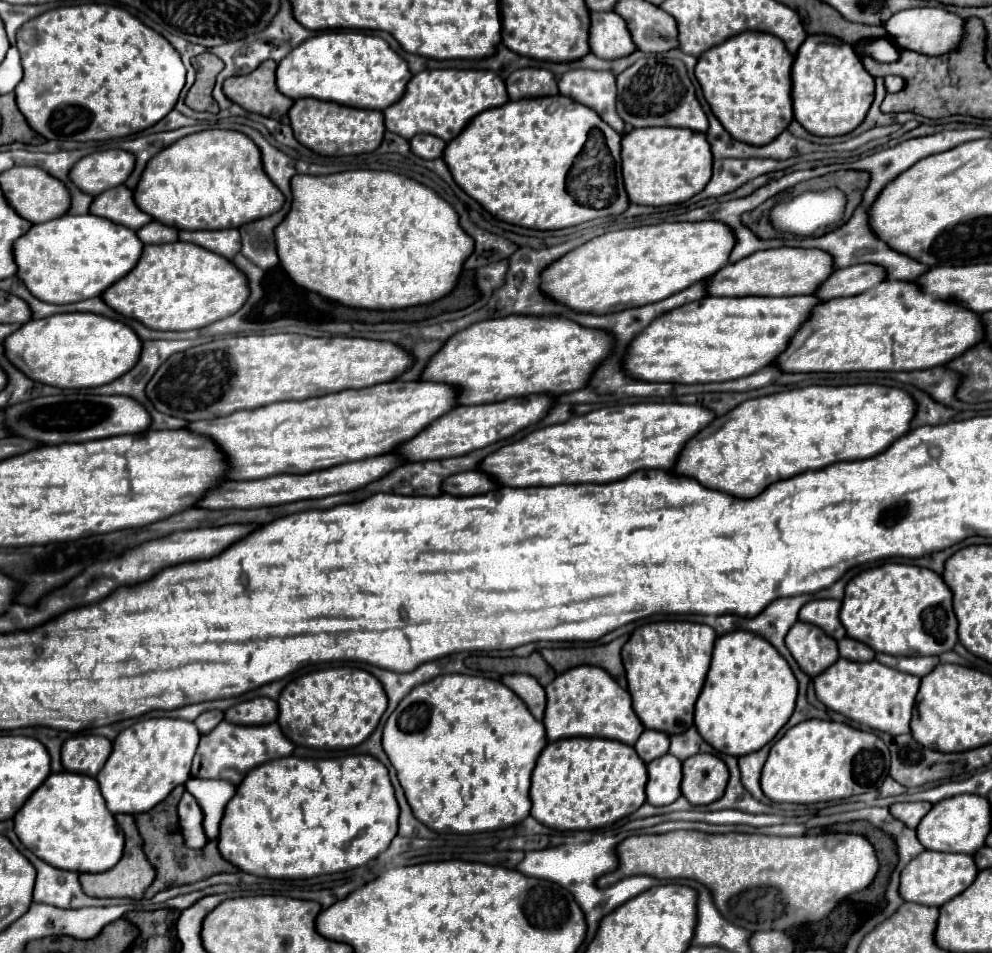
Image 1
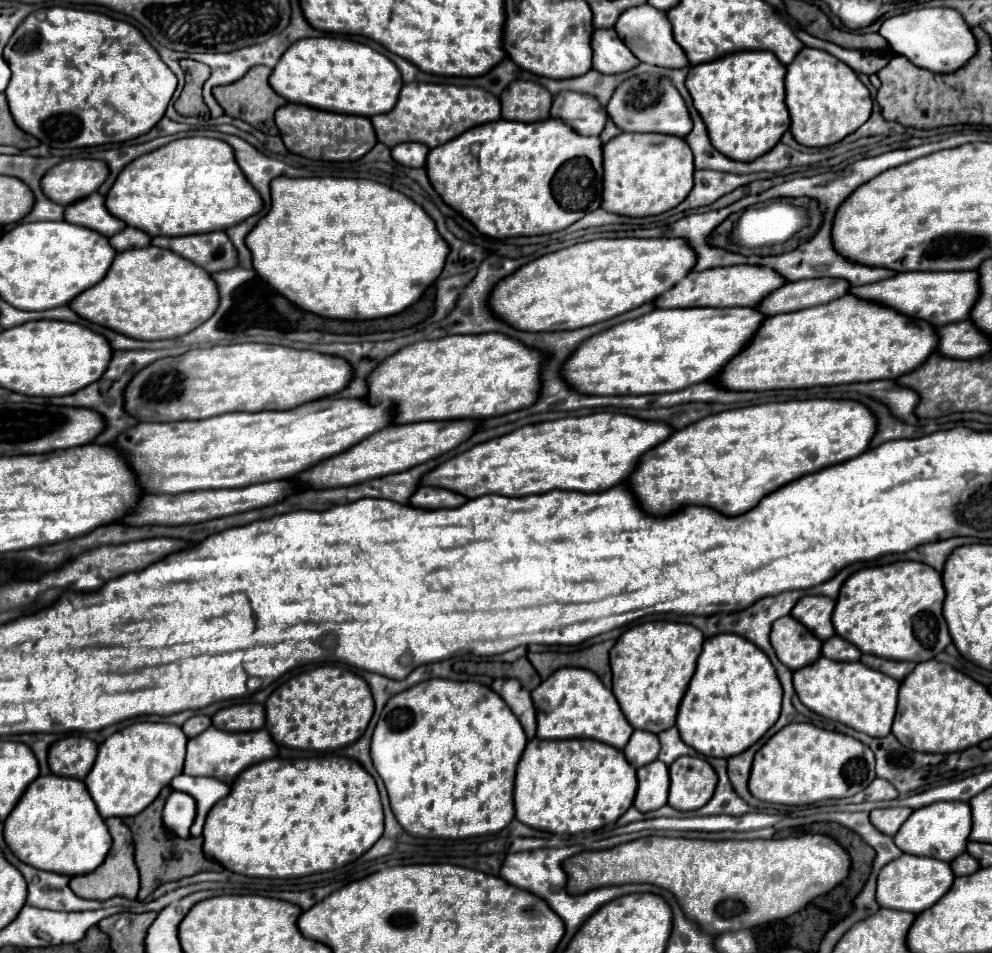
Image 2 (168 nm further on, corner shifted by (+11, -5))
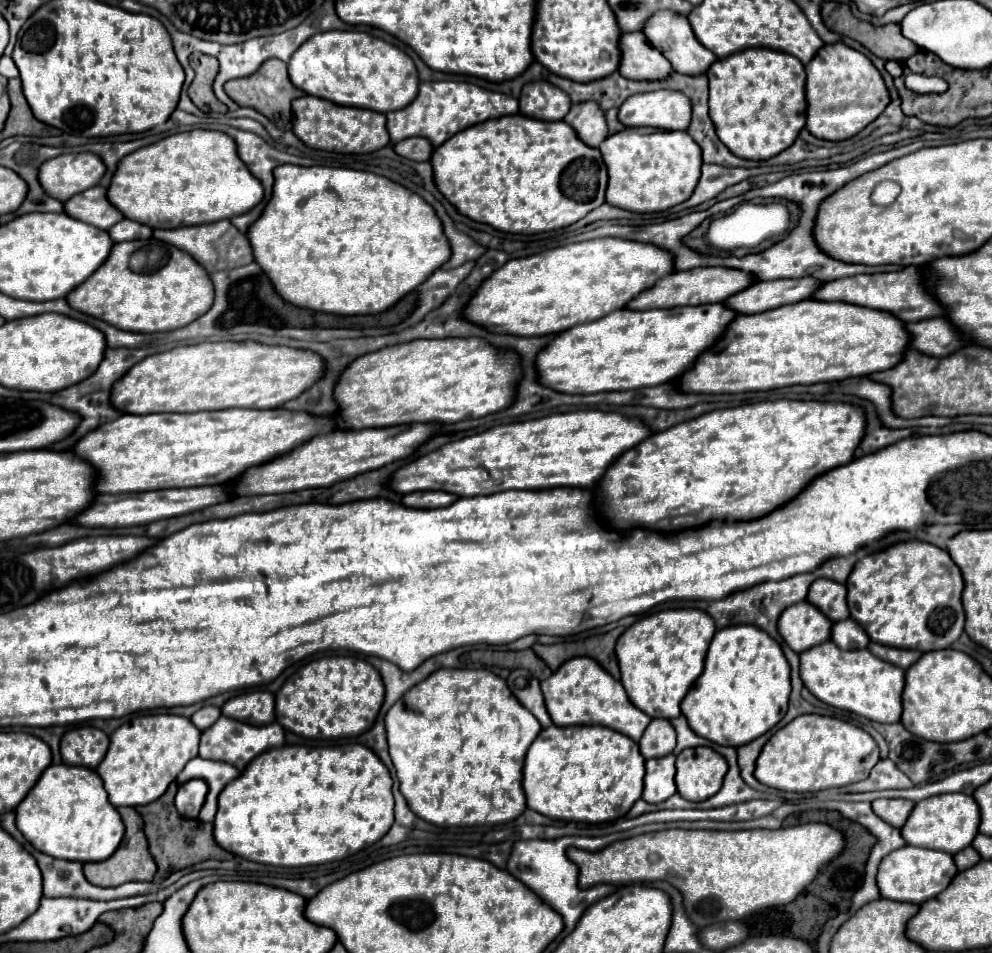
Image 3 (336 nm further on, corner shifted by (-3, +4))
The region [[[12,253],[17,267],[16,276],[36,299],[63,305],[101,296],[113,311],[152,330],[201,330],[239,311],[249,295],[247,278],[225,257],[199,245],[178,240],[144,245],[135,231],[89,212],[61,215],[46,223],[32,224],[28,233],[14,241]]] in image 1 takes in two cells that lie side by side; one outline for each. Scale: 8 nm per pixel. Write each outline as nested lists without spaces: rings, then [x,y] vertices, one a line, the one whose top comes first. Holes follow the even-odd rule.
[[[89,212],[80,215],[61,215],[58,219],[46,223],[32,224],[29,232],[15,240],[12,247],[13,260],[17,267],[16,276],[20,282],[36,296],[36,299],[57,305],[77,303],[101,296],[108,287],[137,266],[143,250],[144,244],[135,231],[109,219],[90,215]]]
[[[177,240],[167,244],[144,245],[137,266],[108,287],[108,290],[105,290],[104,294],[101,295],[101,299],[113,311],[123,315],[123,317],[141,322],[148,329],[186,332],[192,329],[201,330],[214,321],[233,315],[243,307],[248,295],[247,278],[232,261],[213,253],[213,251],[203,249],[199,245]]]

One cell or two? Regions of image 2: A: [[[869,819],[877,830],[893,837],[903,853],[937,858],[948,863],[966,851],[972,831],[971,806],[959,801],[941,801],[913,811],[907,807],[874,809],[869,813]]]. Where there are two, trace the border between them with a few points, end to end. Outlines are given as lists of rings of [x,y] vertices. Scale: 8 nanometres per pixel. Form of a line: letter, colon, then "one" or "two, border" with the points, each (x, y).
A: two, border (912, 811), (903, 824), (893, 837)

